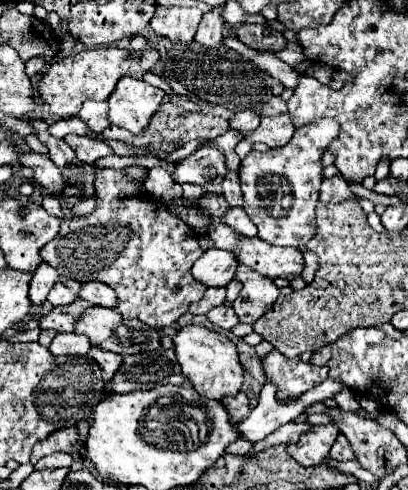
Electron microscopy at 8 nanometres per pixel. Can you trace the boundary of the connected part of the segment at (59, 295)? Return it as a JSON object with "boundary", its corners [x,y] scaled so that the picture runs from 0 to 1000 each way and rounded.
{"boundary":[[[135,578],[130,590],[120,594],[115,614],[120,614],[125,622],[159,622],[159,618],[184,614],[184,606],[189,606],[189,602],[184,602],[174,590],[164,590],[154,578]]]}

